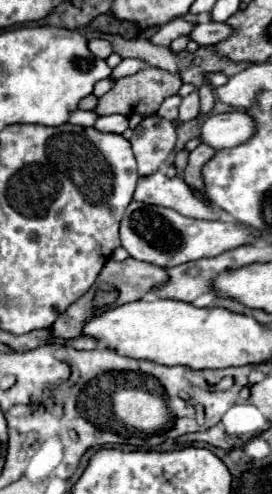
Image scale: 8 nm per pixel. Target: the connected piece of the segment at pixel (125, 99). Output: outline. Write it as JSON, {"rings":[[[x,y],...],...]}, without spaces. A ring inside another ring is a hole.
{"rings":[[[148,67],[148,69],[142,69],[136,75],[118,79],[116,85],[104,97],[100,97],[100,103],[94,111],[98,115],[114,115],[114,113],[132,115],[132,113],[140,113],[140,115],[148,117],[148,115],[154,115],[158,111],[160,103],[166,97],[176,95],[180,87],[182,87],[182,79],[180,79],[178,73],[170,73],[170,71],[164,71],[164,69],[158,69],[158,67]]]}

